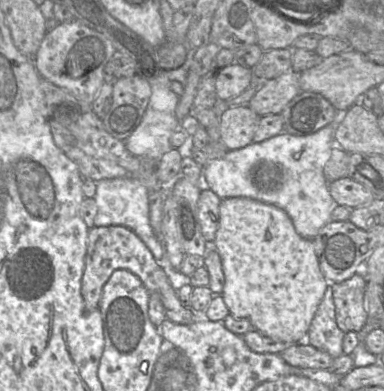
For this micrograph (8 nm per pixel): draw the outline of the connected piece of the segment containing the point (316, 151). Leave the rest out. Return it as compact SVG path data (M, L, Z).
M339 113L332 123L313 134L297 136L282 132L263 142L252 142L241 149L229 150L222 158L208 161L203 168L202 184L221 200L246 197L274 205L288 214L301 237L313 239L320 229L331 221L331 213L338 205L330 194L329 183L324 176L324 166L335 145L334 138L338 124Z

